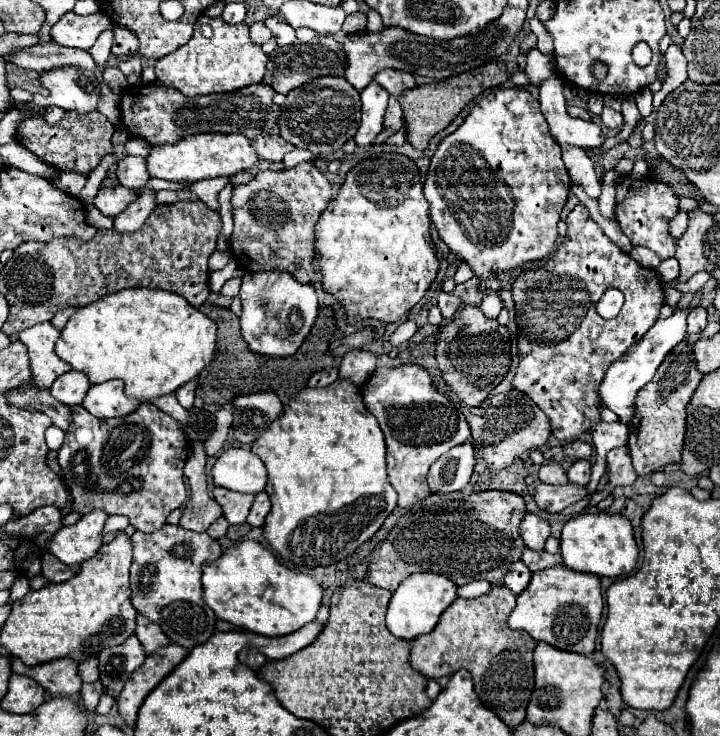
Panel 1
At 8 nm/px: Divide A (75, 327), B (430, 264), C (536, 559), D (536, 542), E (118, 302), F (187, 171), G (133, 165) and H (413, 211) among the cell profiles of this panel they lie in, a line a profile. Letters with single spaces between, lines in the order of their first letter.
A E
B H
C
D
F
G

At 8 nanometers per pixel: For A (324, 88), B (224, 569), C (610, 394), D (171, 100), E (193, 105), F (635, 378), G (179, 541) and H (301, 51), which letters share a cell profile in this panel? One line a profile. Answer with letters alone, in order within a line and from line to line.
A
B
C F
D E
G
H

